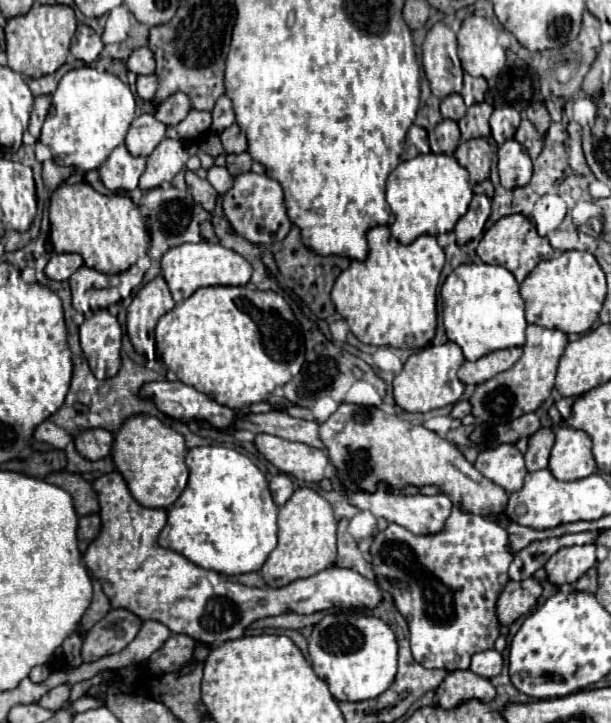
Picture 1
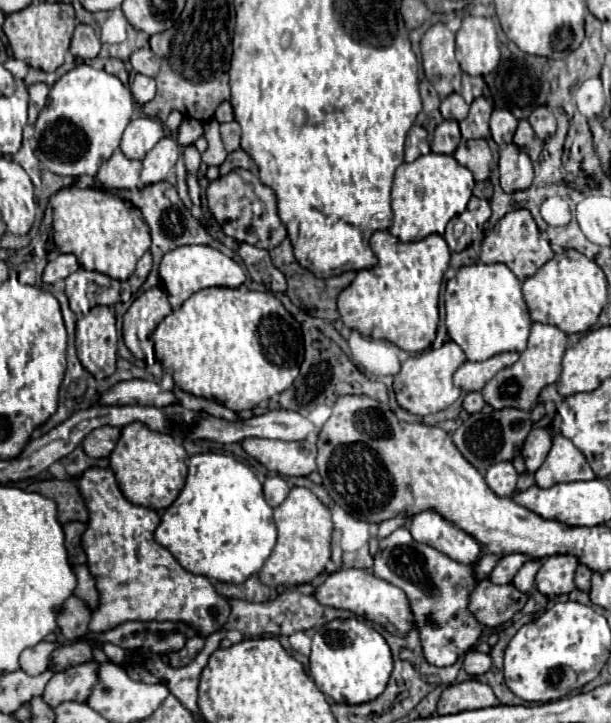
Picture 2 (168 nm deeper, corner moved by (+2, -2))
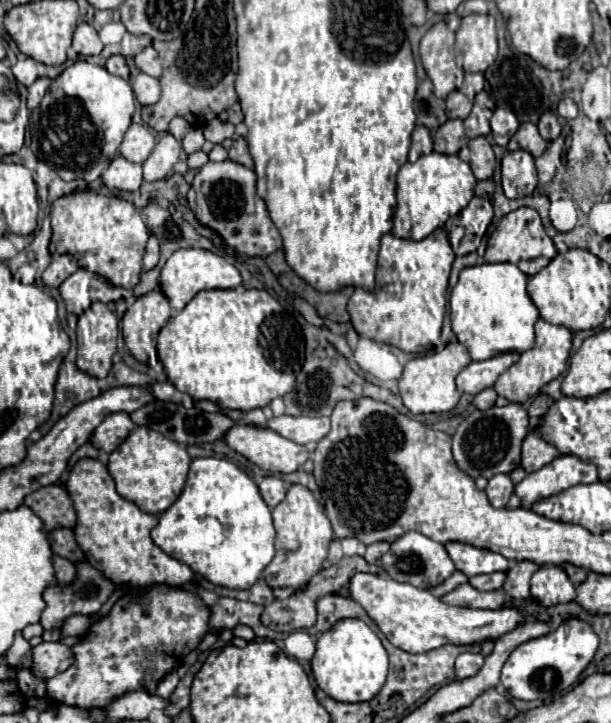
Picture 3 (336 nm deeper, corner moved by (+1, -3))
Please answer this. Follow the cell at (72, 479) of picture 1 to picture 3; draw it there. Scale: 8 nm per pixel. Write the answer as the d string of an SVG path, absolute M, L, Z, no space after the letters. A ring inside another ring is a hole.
M58 484L32 492L30 496L26 496L24 504L42 520L44 532L50 532L54 528L74 528L76 524L72 500L68 492Z

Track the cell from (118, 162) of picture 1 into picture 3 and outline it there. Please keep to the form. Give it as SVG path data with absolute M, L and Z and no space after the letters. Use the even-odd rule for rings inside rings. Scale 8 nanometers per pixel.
M116 156L110 166L102 174L104 186L106 188L116 188L116 190L138 190L142 184L142 166L128 162L122 156Z

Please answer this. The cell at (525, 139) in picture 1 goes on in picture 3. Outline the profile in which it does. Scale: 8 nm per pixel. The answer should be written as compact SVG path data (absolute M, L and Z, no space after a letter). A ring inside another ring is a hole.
M524 122L518 128L518 132L514 134L514 138L520 144L520 148L526 150L526 152L530 152L534 158L538 158L546 150L546 140L540 138L538 128L532 122Z

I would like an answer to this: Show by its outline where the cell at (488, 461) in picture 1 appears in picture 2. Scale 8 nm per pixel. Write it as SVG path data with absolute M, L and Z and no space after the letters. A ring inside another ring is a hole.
M501 461L491 465L491 469L487 469L485 473L485 481L487 485L499 495L499 497L511 497L517 485L517 471L511 465L511 461Z

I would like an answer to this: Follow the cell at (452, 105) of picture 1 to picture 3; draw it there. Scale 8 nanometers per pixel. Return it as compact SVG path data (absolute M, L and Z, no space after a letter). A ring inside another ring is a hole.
M454 90L452 94L448 94L446 106L448 106L446 108L448 118L462 118L464 120L472 110L472 102L460 90Z

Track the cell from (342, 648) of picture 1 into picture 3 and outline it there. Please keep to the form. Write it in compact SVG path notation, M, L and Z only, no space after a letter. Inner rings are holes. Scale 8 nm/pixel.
M340 620L336 622L330 630L326 630L318 642L316 642L316 654L312 658L312 674L320 690L324 690L326 696L338 700L338 702L364 702L372 700L380 688L386 682L386 672L388 672L388 654L380 642L380 638L370 630L368 624L362 620Z

